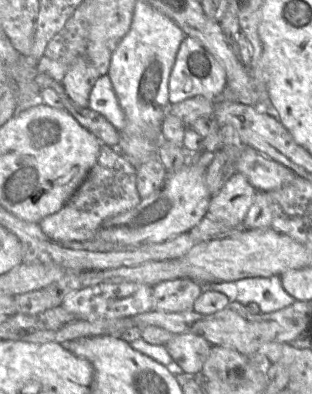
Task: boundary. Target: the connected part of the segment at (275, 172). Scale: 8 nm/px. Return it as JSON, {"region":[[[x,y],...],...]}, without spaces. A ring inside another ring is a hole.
{"region":[[[252,147],[242,150],[236,172],[244,175],[256,190],[265,192],[280,189],[296,178],[292,170]]]}

